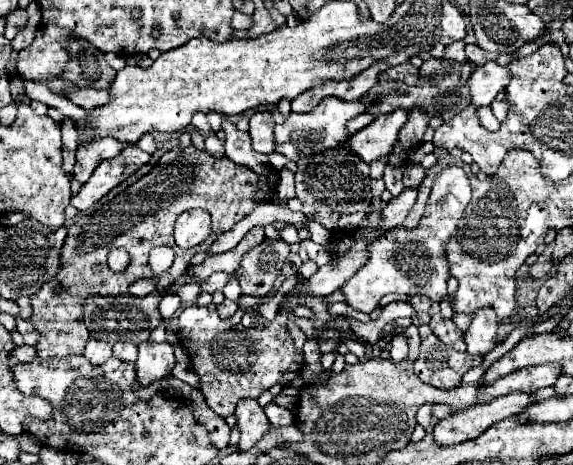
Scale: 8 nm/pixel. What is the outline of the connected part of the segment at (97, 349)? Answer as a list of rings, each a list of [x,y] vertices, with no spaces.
[[[88,339],[86,349],[84,349],[84,357],[86,357],[90,363],[94,363],[94,365],[104,363],[106,359],[112,357],[112,347],[110,347],[108,343],[98,341],[98,339]]]

